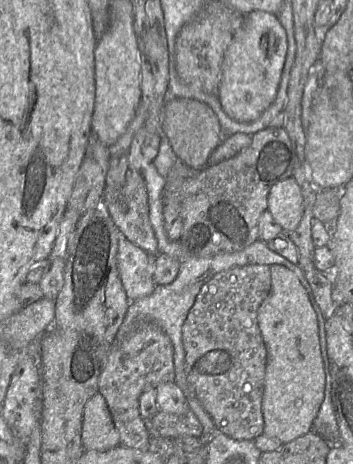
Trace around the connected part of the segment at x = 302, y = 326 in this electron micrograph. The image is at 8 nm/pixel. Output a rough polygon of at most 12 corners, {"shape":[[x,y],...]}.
{"shape":[[270,265],[258,309],[267,350],[263,434],[289,443],[324,398],[317,315]]}

